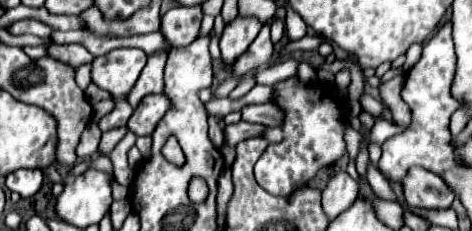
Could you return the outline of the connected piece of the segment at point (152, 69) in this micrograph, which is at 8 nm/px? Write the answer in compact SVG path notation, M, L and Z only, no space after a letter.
M158 51L158 53L150 53L148 55L148 63L146 67L142 69L134 89L130 91L130 105L136 107L138 101L148 95L148 93L162 93L162 87L164 87L164 81L162 81L162 69L164 69L164 63L166 63L166 57L168 57L168 51Z

